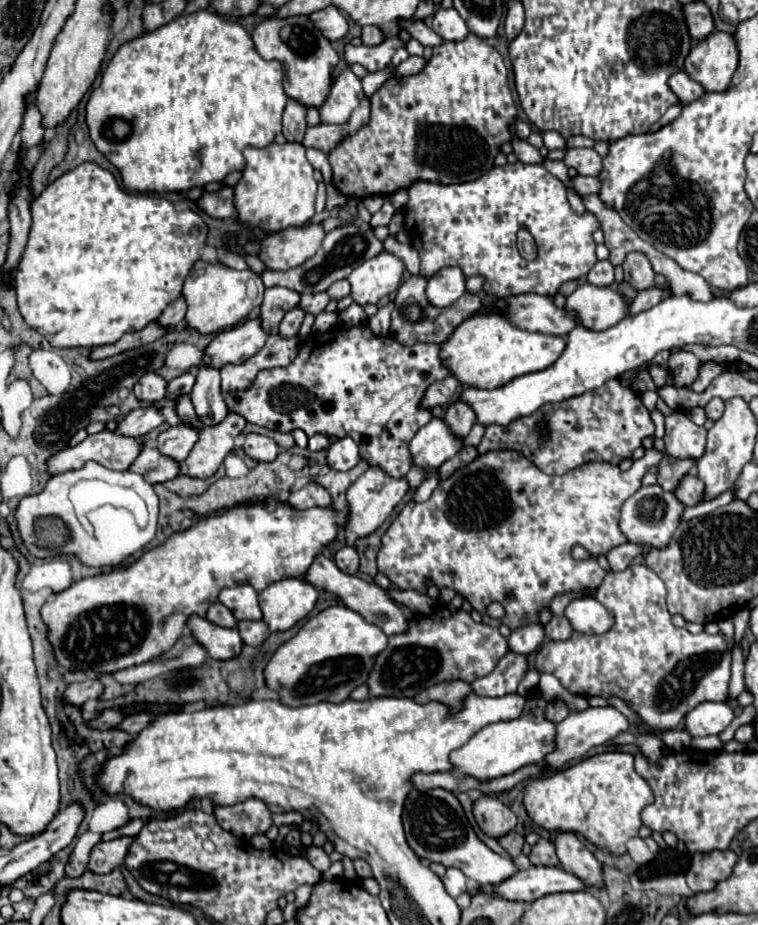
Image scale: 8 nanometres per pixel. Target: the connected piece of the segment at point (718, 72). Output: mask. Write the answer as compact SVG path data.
M711 32L685 58L685 72L707 92L723 92L737 70L739 52L727 32Z

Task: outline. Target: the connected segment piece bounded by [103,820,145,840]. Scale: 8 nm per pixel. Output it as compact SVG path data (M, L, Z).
M131 820L131 822L127 822L125 826L121 826L121 828L117 828L117 830L105 832L105 834L103 834L103 840L115 840L115 838L121 838L121 836L129 836L129 838L133 838L143 826L145 826L143 820Z

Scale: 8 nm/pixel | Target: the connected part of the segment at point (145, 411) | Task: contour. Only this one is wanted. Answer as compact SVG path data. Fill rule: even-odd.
M155 406L137 408L137 410L129 412L129 414L117 424L115 434L129 436L129 438L143 438L147 432L151 432L153 428L157 428L161 422L163 422L161 410L157 410Z

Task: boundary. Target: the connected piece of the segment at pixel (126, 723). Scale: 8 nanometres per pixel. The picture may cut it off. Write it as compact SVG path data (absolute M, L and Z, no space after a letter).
M145 712L129 714L129 716L125 716L125 718L121 720L121 724L119 724L117 728L123 730L123 732L127 732L127 734L131 734L131 736L137 736L137 734L149 724L149 720L151 720L151 716L145 714Z

